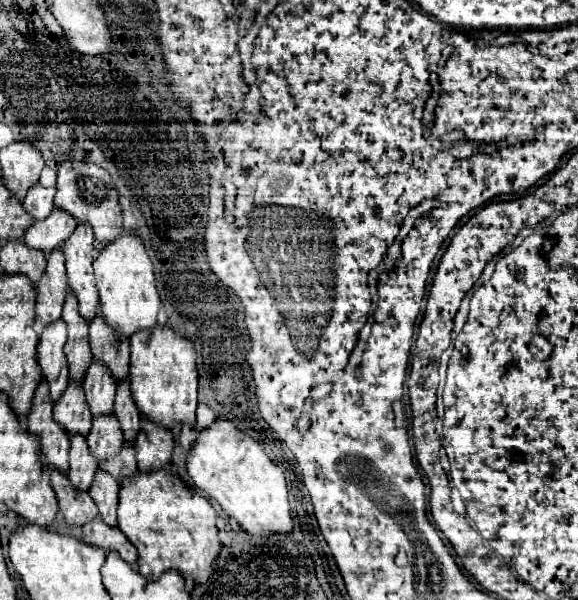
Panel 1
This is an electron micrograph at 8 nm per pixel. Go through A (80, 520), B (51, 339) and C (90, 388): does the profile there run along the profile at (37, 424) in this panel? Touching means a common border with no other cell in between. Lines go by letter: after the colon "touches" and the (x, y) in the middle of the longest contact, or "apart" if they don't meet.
A: touches (59, 471)
B: touches (48, 391)
C: apart

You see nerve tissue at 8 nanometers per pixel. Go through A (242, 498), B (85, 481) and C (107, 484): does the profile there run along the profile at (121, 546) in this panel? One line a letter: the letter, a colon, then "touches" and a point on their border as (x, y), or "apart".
A: apart
B: apart
C: touches (106, 524)

